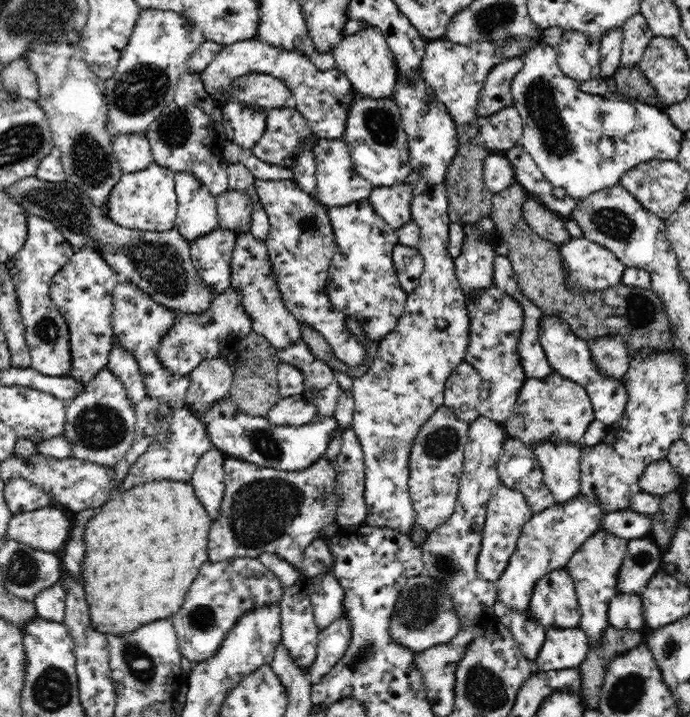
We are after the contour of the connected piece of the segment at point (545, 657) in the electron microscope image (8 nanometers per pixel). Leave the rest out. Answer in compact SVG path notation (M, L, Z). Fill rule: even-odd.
M548 628L546 642L538 650L534 669L540 671L557 671L574 669L584 660L590 648L588 635L578 628Z

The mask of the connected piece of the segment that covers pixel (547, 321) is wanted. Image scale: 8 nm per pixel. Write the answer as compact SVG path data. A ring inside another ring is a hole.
M545 313L540 320L540 326L538 326L538 337L540 337L540 345L544 348L554 372L560 373L586 389L586 393L592 401L596 419L607 427L616 424L623 417L629 397L628 391L622 382L614 380L598 370L596 363L592 361L587 341L576 336L563 320L555 316L545 316Z

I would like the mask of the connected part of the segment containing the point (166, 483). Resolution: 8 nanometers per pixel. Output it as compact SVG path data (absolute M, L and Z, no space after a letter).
M170 479L153 480L133 486L126 492L118 492L108 503L104 503L96 509L96 514L88 520L84 528L84 543L86 543L86 552L84 552L84 562L82 562L82 577L84 577L84 597L88 603L88 611L92 617L92 625L102 633L107 635L121 635L136 630L139 626L154 622L155 620L168 619L180 610L184 604L185 596L188 594L192 581L199 573L200 567L208 561L208 532L213 520L210 519L208 511L204 510L204 505L194 493L192 483L186 481L176 481Z

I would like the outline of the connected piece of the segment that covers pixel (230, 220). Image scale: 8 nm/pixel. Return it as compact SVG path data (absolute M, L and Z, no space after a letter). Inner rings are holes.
M228 188L216 196L219 227L233 231L239 236L251 232L251 202L243 192Z

